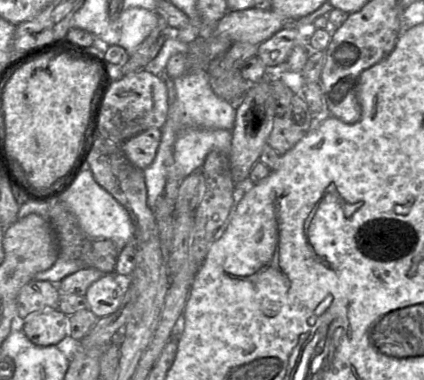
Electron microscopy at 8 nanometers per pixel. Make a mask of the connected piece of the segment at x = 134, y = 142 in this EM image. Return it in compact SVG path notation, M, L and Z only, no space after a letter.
M149 128L123 142L120 148L132 164L144 170L155 159L161 137L159 128Z

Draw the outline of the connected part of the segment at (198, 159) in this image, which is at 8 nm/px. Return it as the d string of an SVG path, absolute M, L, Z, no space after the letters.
M188 128L179 132L174 144L174 160L181 180L201 171L207 155L220 150L229 155L232 133L229 130Z

